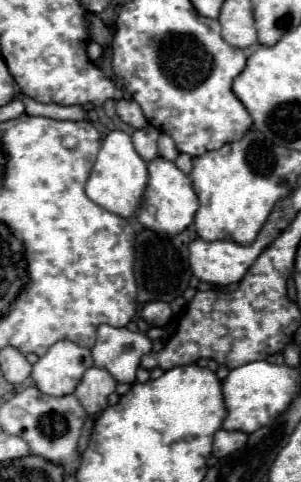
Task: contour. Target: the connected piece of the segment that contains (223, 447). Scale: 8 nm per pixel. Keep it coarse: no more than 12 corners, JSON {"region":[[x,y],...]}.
{"region":[[219,430],[213,456],[223,458],[249,440],[245,432]]}

